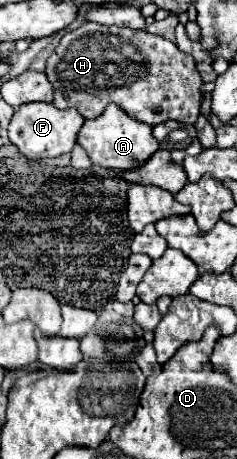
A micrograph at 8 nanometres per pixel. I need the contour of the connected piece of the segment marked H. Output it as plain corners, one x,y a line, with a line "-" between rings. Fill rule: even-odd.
83,23
79,29
63,35
61,43
47,57
45,75
51,81
55,91
53,105
57,109
75,107
85,119
99,117
109,103
117,103
133,119
145,121
149,125
159,125
167,119
175,119
181,123
195,123
201,113
199,87
203,81
193,63
193,57
179,51
175,43
163,37
151,35
143,29
101,27
99,23

